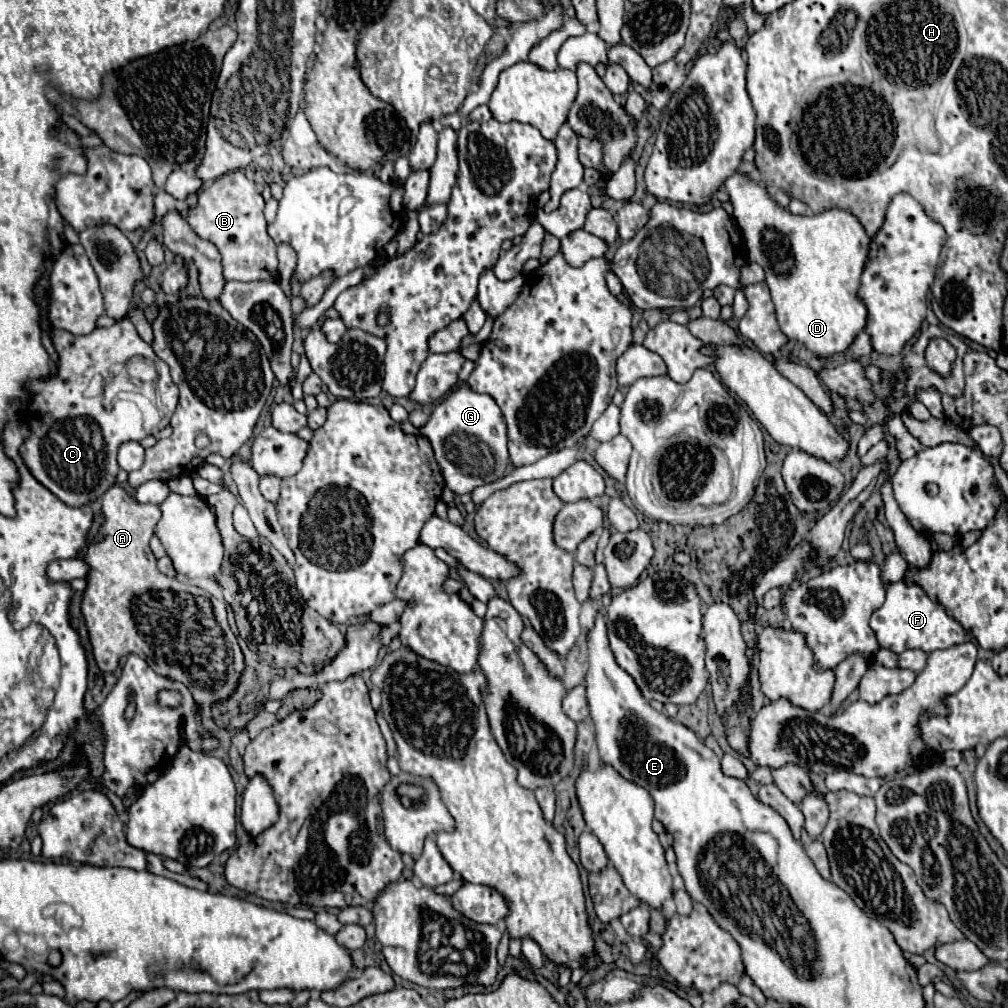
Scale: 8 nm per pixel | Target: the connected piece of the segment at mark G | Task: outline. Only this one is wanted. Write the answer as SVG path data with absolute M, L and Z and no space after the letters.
M461 386L435 406L429 422L419 432L431 442L445 486L451 492L469 494L473 488L505 476L505 468L509 464L507 426L501 408L491 396L477 394L469 386Z

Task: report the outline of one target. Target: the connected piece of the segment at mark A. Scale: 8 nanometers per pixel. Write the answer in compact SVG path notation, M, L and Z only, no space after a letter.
M115 484L103 496L103 516L105 522L99 530L101 540L91 544L85 554L85 562L91 566L91 570L81 604L91 644L95 648L97 666L101 668L101 672L115 672L117 662L123 656L137 654L157 674L185 684L191 690L195 704L199 704L201 708L225 702L239 688L239 678L245 670L241 648L227 624L227 614L217 608L221 606L219 602L213 602L213 598L205 590L181 584L157 570L157 560L149 548L149 540L153 536L155 524L161 518L159 506L139 504L131 494Z

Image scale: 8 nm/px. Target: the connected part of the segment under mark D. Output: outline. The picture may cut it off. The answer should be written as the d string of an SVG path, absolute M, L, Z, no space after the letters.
M731 174L723 182L723 190L729 194L733 204L733 216L741 228L749 260L757 262L765 270L781 332L789 340L795 340L811 350L821 362L827 362L835 354L845 354L867 324L867 308L859 300L857 290L871 240L865 234L861 222L845 210L827 210L815 216L793 216L789 210L773 202L765 188L749 182L743 174Z

